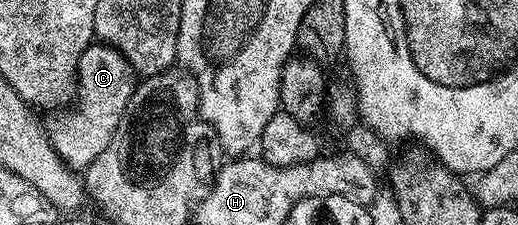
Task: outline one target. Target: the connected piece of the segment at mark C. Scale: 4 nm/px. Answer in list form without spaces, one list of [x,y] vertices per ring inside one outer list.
[[[91,43],[78,60],[76,100],[70,114],[54,111],[45,118],[44,128],[56,155],[75,171],[84,171],[112,143],[116,127],[120,127],[128,103],[134,94],[136,74],[130,64],[111,45]]]

